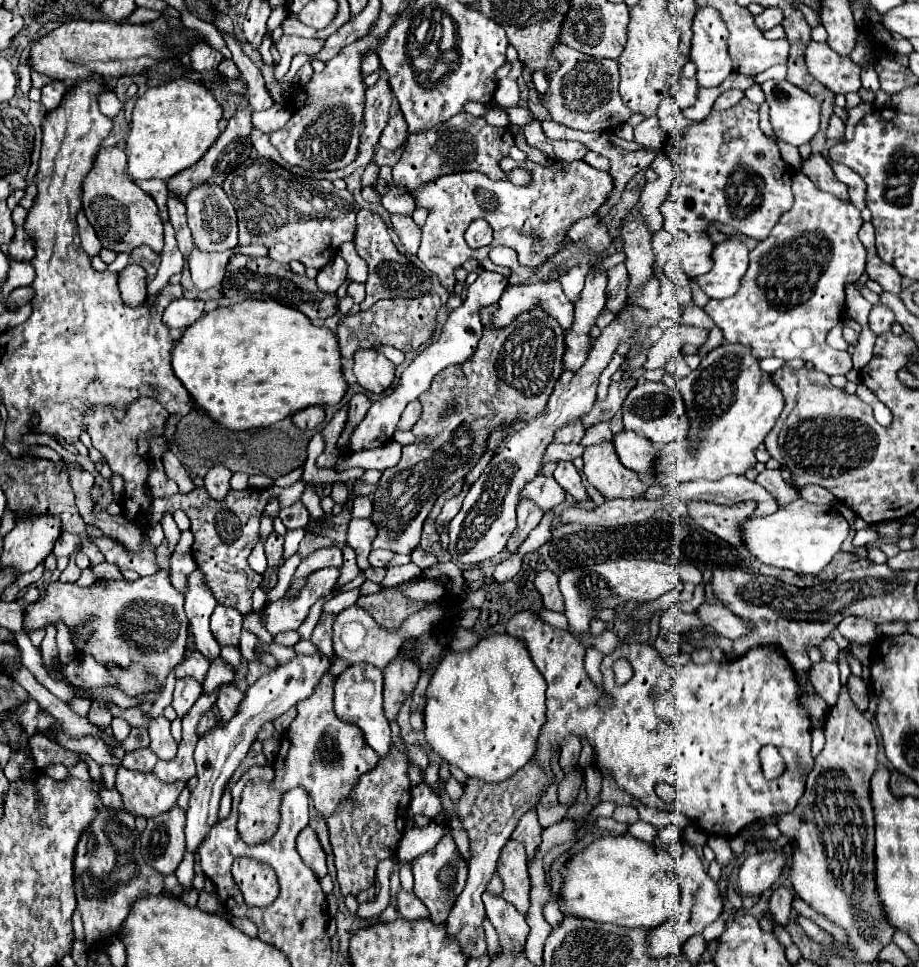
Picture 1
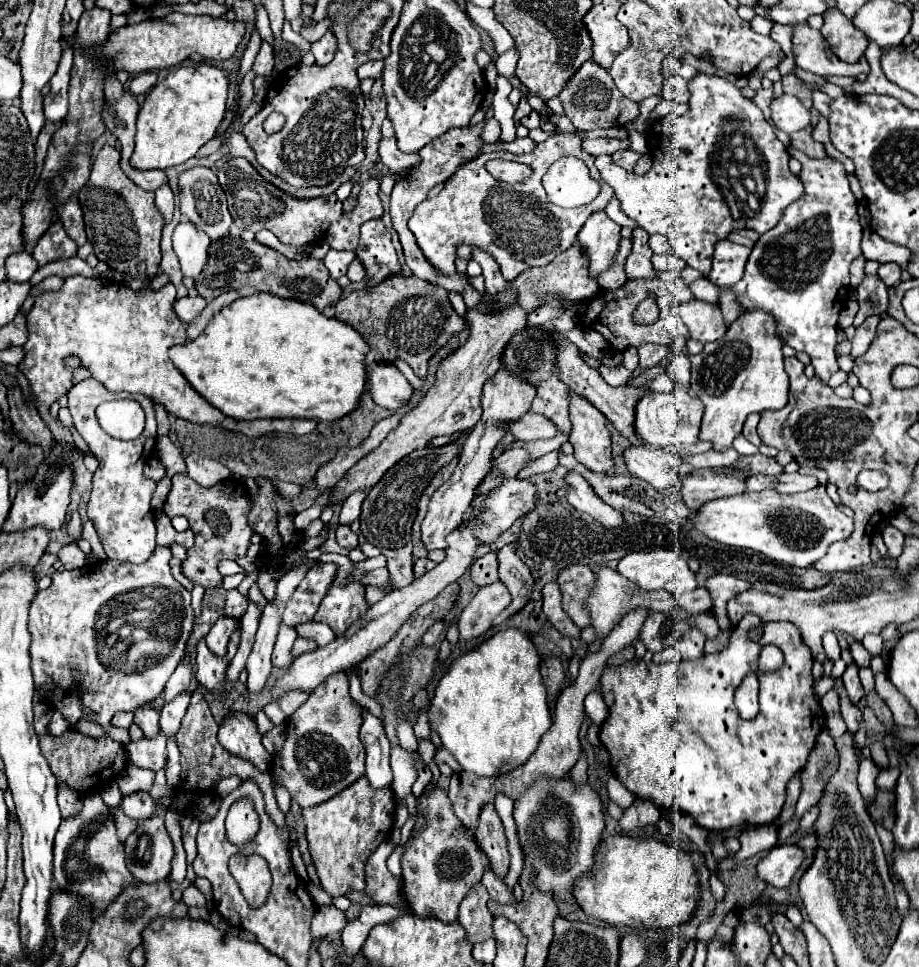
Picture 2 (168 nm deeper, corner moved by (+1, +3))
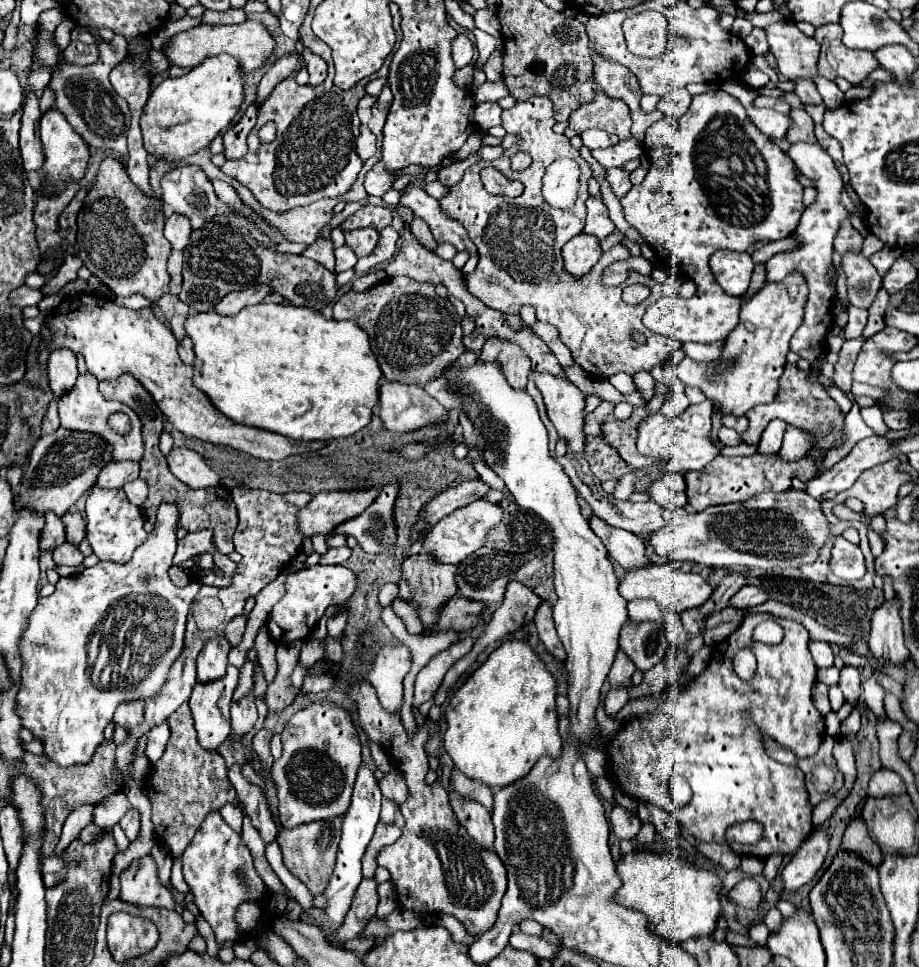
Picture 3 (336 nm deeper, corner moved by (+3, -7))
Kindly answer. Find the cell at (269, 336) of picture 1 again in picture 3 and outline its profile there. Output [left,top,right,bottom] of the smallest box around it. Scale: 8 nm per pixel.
[184,304,382,440]

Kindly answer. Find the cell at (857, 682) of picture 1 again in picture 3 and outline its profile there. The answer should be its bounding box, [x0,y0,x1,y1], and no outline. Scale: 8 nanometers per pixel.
[838,666,862,706]

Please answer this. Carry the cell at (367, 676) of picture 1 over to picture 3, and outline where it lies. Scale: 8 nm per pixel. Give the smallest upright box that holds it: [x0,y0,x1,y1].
[324,764,382,924]

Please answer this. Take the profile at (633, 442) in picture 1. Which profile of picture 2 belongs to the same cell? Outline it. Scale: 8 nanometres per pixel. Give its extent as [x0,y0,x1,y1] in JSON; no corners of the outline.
[624,444,680,492]

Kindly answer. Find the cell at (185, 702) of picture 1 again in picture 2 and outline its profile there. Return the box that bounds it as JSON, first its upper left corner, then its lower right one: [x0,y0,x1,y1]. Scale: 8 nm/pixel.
[160,692,190,736]

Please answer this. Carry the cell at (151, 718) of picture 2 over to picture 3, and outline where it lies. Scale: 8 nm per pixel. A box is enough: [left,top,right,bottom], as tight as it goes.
[114,700,144,730]

